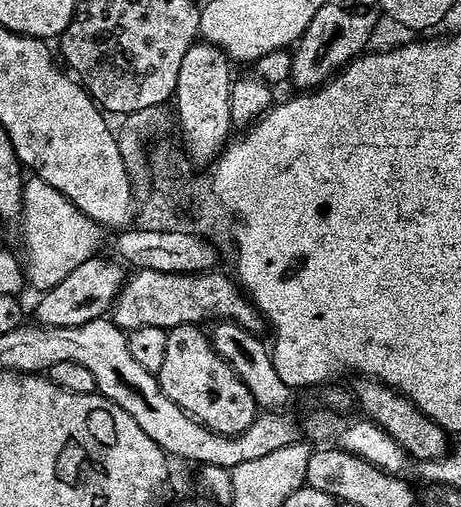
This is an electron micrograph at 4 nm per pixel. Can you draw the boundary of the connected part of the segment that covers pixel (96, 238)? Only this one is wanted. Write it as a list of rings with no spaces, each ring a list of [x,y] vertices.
[[[30,176],[23,187],[23,207],[19,218],[21,241],[25,244],[23,268],[25,280],[37,291],[55,287],[66,275],[71,275],[79,263],[91,259],[100,249],[102,226],[75,207],[55,187]]]

